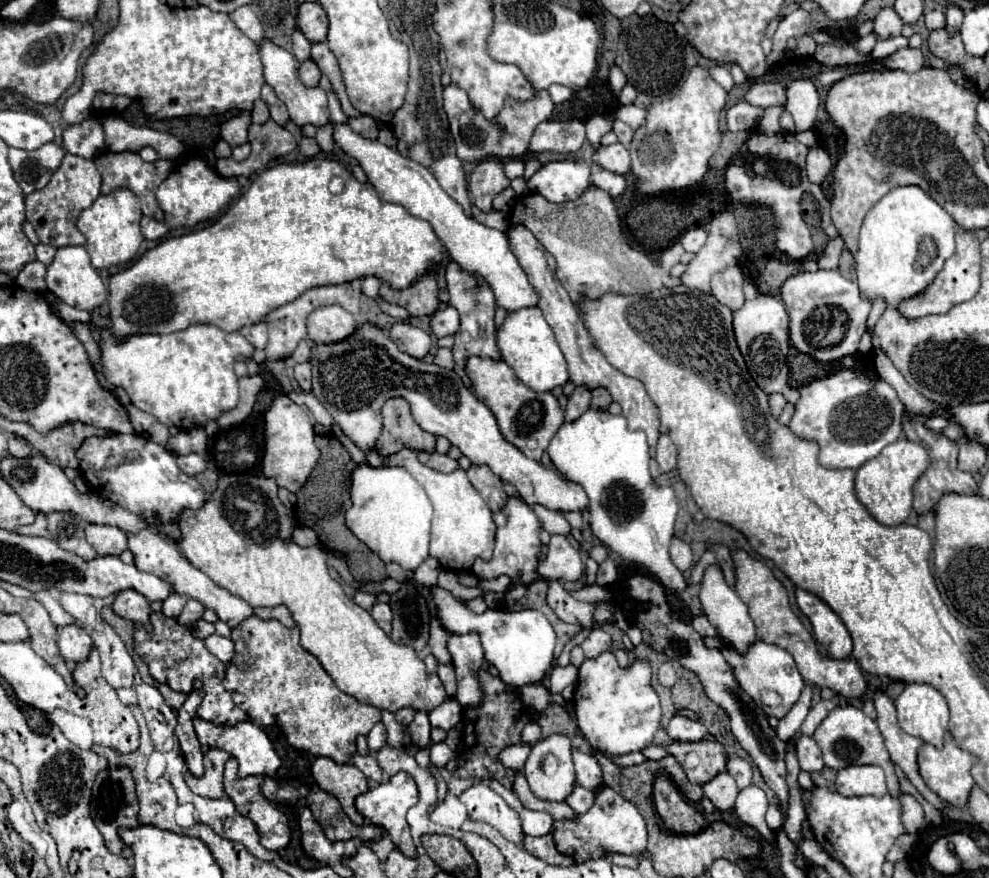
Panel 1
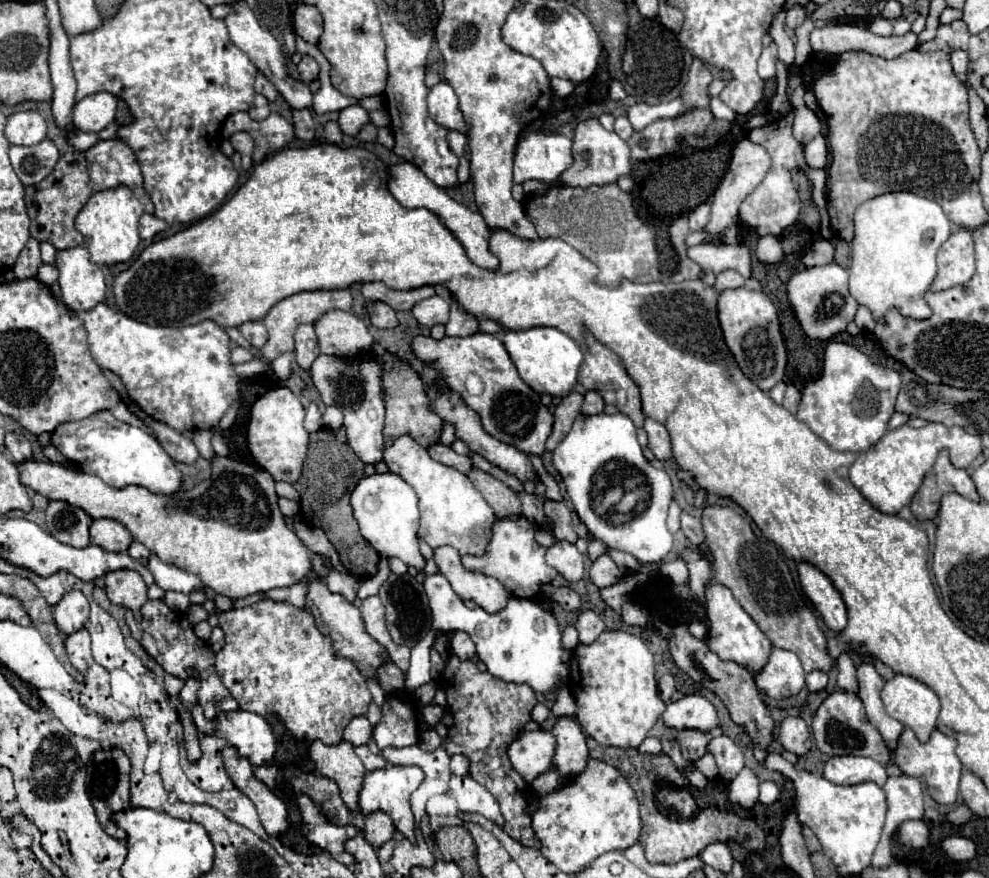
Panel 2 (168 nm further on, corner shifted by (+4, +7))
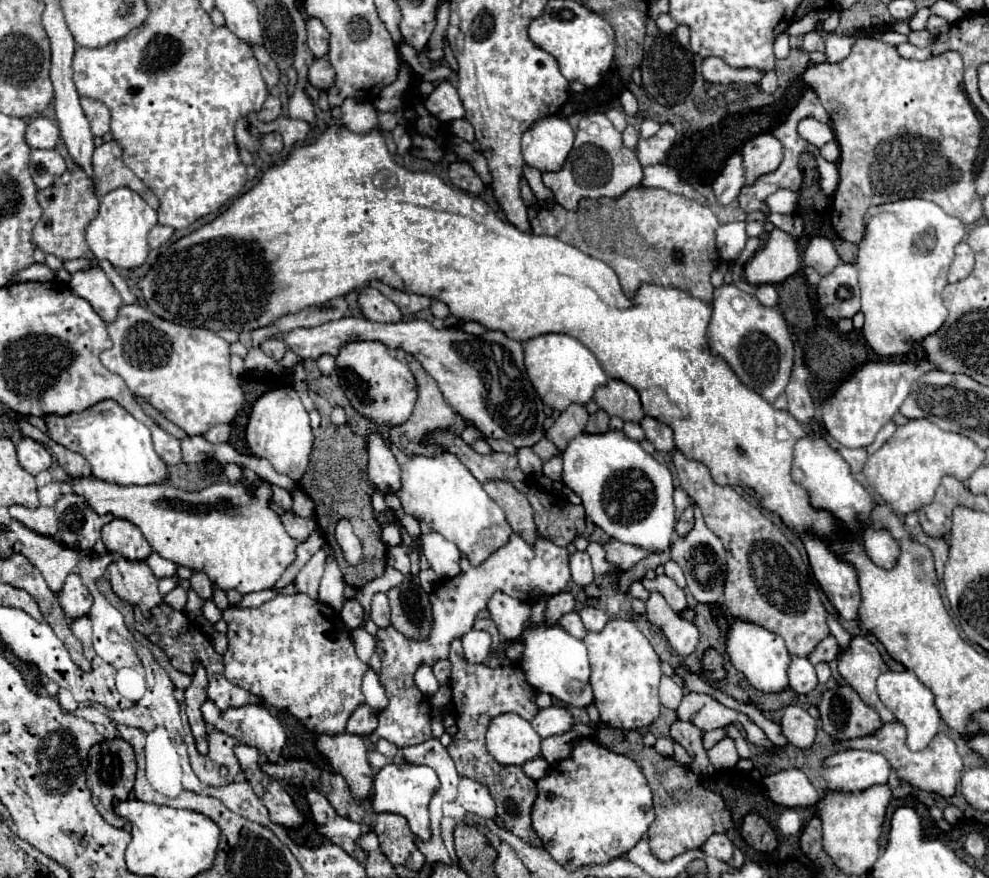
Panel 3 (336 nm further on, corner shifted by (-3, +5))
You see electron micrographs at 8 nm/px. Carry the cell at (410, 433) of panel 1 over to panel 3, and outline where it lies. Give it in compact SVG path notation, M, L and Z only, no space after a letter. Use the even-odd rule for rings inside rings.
M393 351L393 353L399 355L399 359L405 361L405 363L411 367L411 371L413 371L413 375L415 375L415 379L417 379L417 385L419 385L419 399L417 399L417 405L415 405L413 415L409 417L409 421L405 421L403 425L391 427L391 431L389 431L389 441L391 441L395 447L399 447L401 451L405 451L405 455L423 455L423 453L427 453L427 457L437 457L437 455L443 453L443 449L437 447L437 445L423 445L423 435L425 435L427 431L433 431L433 429L451 429L451 431L455 431L455 433L459 435L459 433L467 427L467 423L465 423L465 419L463 419L457 411L453 411L453 409L449 407L449 403L443 399L443 395L441 395L441 391L439 391L435 379L427 375L427 371L421 367L421 363L419 363L417 359L413 359L411 355L401 353L401 351L399 351L399 353Z

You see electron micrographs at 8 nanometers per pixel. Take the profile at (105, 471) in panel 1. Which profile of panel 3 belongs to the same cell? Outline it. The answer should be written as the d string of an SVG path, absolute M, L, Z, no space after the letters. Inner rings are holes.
M113 399L99 401L81 413L65 417L43 415L43 419L47 423L47 435L63 447L81 453L89 461L95 479L117 485L149 485L163 483L169 475L167 465L153 449L151 431Z

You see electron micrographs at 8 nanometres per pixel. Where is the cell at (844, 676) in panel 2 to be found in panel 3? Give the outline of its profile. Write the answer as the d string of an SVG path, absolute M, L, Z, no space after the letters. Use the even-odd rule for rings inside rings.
M829 615L829 617L827 617L827 625L829 625L829 629L831 629L831 635L837 639L837 643L845 649L845 647L849 645L851 635L841 627L841 623L837 621L837 617L835 617L835 615Z

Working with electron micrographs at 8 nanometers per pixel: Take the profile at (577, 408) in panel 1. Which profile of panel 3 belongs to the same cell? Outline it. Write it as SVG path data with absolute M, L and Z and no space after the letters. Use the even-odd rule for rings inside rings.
M573 403L557 417L553 427L545 433L545 437L553 441L559 447L559 451L563 451L571 439L583 433L587 419L589 419L589 413L585 411L585 407Z

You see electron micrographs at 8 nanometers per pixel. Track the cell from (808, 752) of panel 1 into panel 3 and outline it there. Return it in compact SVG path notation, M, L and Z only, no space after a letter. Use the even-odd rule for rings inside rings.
M789 705L781 717L781 729L789 743L801 749L809 749L815 739L815 719L807 709L799 705Z

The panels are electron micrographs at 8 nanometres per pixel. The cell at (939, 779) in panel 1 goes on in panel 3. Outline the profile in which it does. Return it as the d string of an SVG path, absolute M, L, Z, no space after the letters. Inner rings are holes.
M897 721L883 723L877 731L873 731L873 735L867 735L867 737L861 737L861 739L849 739L845 743L839 741L839 745L843 749L867 749L867 751L875 751L875 753L885 755L889 765L897 771L901 781L905 781L905 783L909 783L917 789L923 789L923 791L939 793L941 797L951 797L955 793L957 781L959 781L961 771L963 771L963 761L957 753L955 741L949 735L939 733L931 739L931 743L925 749L911 751L905 745L905 727Z

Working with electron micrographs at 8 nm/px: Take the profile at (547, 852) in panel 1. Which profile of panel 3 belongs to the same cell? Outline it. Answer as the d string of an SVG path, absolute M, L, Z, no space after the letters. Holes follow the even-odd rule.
M455 639L449 647L449 661L453 665L451 691L453 691L453 711L455 711L459 731L457 731L457 735L453 735L453 741L447 747L447 751L449 751L451 759L455 761L459 775L469 777L477 783L483 783L489 789L489 793L497 805L495 823L499 827L511 831L519 839L527 841L529 845L539 847L541 839L537 837L537 833L531 827L531 807L533 807L533 801L537 799L535 781L529 779L521 767L499 765L487 753L487 747L485 747L485 731L487 731L489 721L495 715L513 711L513 713L525 717L527 721L531 721L537 715L537 711L539 711L539 707L535 705L537 691L533 687L529 687L523 669L517 665L501 665L501 667L493 669L489 665L467 663L463 657L459 639Z

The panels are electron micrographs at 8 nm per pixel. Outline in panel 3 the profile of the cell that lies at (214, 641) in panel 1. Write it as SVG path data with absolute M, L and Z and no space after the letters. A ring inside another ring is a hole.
M207 599L207 601L205 601L205 605L203 605L203 609L201 609L201 611L203 611L203 617L205 617L205 619L209 619L211 623L217 623L217 621L221 619L221 611L215 607L215 603L213 603L211 599Z

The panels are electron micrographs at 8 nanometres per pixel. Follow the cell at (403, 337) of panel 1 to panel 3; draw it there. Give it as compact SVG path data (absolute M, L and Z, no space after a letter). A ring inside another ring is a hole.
M365 287L359 291L359 307L369 321L377 321L377 323L401 321L401 311L397 309L397 305L373 287Z

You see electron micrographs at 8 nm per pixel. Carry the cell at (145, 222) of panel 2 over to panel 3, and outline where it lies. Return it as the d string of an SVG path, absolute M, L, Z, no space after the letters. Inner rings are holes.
M163 225L153 227L151 233L149 233L149 247L151 247L151 249L161 249L161 247L165 247L165 245L169 243L171 235L173 235L173 227L163 227Z

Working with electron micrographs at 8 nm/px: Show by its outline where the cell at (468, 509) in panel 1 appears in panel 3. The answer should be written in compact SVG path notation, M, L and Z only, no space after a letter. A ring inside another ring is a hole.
M391 447L397 463L401 465L403 487L399 491L405 513L419 521L427 521L433 531L453 541L471 565L481 565L493 551L503 547L513 529L505 519L503 509L489 499L483 485L469 473L469 469L453 453L443 453L435 459L407 457L397 447Z

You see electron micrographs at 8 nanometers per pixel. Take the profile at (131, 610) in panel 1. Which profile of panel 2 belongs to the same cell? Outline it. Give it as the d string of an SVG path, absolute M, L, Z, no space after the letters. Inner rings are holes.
M120 569L106 573L106 595L114 605L122 605L130 611L138 611L146 603L146 583L136 571Z

